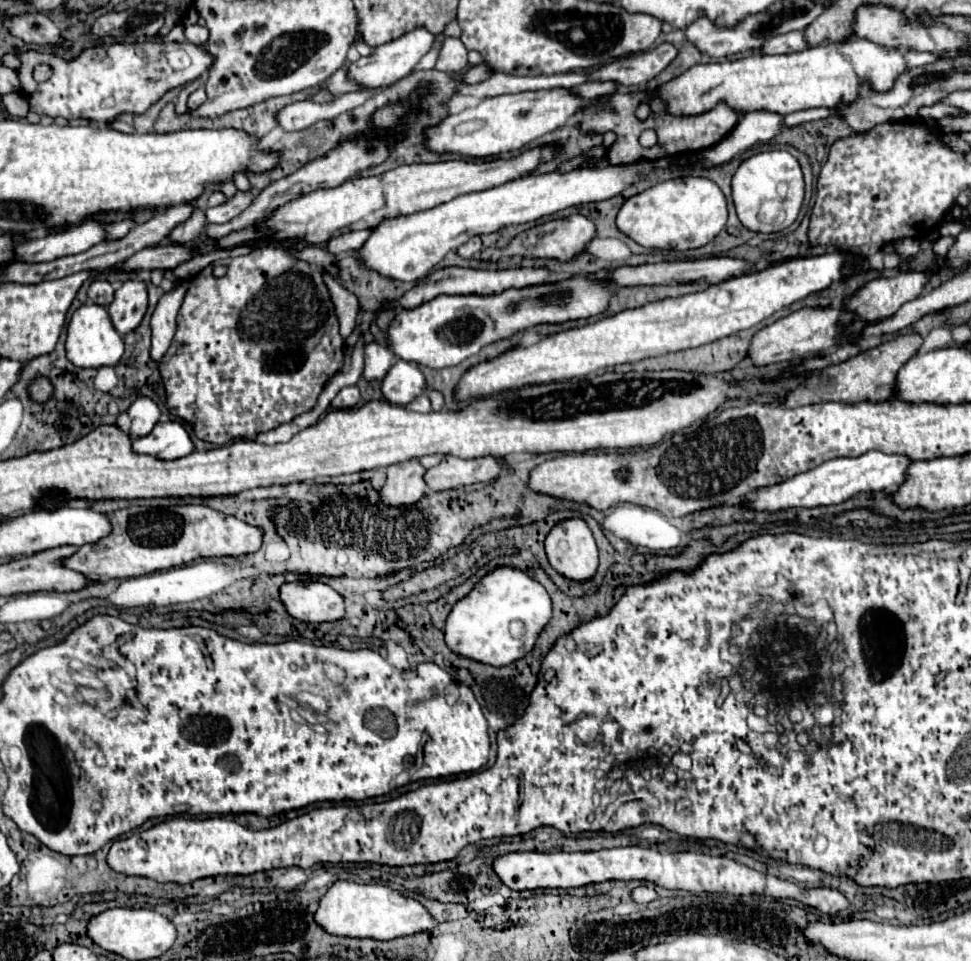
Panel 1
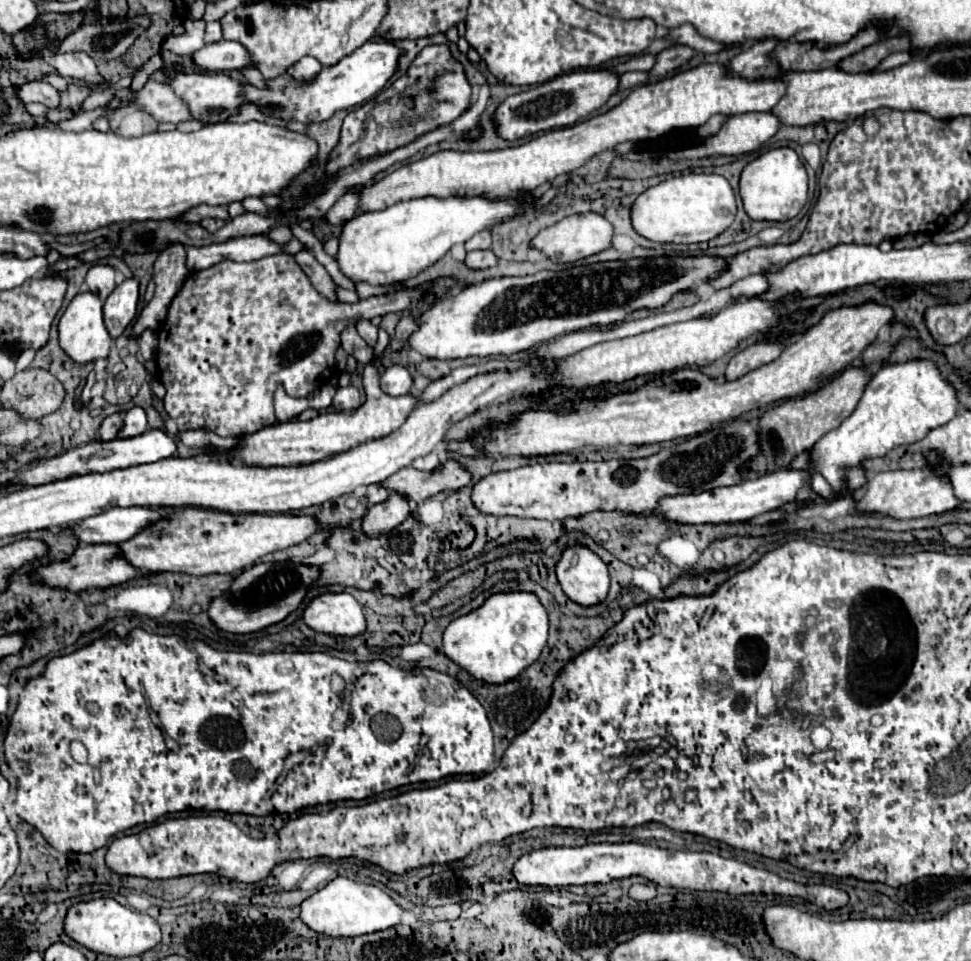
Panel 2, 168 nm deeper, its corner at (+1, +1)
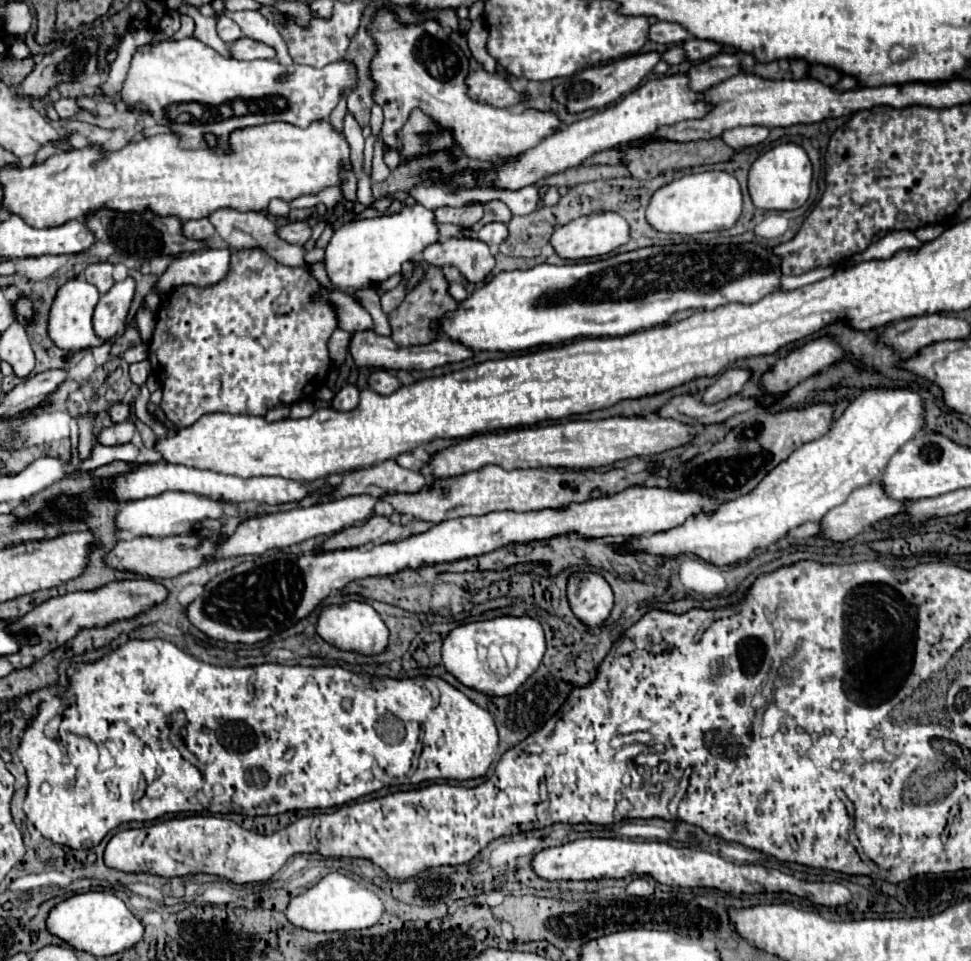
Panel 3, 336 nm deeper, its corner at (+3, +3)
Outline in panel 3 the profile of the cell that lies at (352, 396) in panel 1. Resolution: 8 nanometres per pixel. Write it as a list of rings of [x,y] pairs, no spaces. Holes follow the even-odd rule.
[[[348,384],[344,386],[332,400],[332,408],[334,410],[342,410],[342,412],[348,412],[348,410],[354,410],[358,406],[358,388]]]

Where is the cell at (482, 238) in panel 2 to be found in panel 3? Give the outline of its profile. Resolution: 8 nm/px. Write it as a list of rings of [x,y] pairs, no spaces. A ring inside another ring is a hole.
[[[490,222],[478,230],[478,240],[482,240],[488,246],[502,244],[506,236],[508,236],[508,228],[506,224],[500,224],[500,222]]]

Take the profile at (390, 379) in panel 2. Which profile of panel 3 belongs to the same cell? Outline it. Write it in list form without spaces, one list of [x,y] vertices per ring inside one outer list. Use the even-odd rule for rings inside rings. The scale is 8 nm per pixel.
[[[374,370],[368,384],[378,394],[392,394],[402,386],[400,380],[396,378],[396,374],[390,370]]]

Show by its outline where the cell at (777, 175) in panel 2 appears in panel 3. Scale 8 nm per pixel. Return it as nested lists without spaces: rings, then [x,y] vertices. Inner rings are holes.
[[[780,144],[762,154],[748,172],[748,192],[756,208],[762,210],[796,210],[810,196],[812,164],[806,152],[796,144]]]

